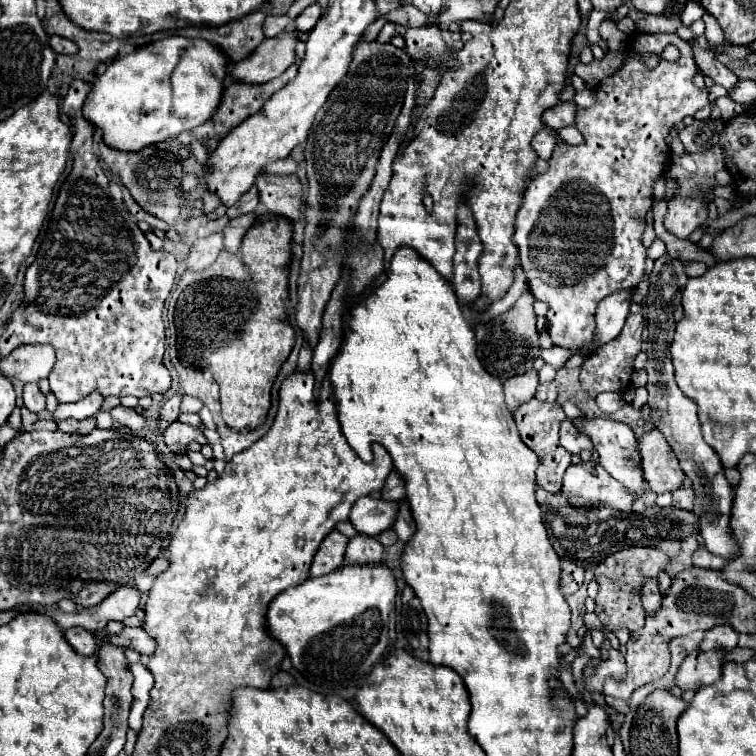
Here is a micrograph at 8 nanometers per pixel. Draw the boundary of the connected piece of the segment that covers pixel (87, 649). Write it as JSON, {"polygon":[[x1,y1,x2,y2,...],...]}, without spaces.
{"polygon":[[74,627,74,629,68,629,64,637,66,637,68,645,74,647,76,653,80,653,80,655,94,655,96,653,96,637,90,631]]}

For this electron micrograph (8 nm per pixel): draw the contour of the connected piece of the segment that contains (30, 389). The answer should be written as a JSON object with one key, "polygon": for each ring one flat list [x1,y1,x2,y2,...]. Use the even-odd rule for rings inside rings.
{"polygon":[[26,383,24,385,24,405,32,413,40,413,46,407,46,397,40,393,38,383]]}

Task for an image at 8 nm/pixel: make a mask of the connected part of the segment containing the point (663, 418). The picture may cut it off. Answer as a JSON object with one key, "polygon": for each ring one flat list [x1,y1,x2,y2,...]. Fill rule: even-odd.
{"polygon":[[662,255,654,263,654,271,650,275,650,289,648,289,648,363,646,363,646,373,648,373,648,407,652,411,652,423,654,427,666,437,670,443,672,451,676,453,682,471,686,477,692,479,692,489,694,489,694,509,692,513,698,517,698,527,700,535,704,539,704,545,710,553,720,555,724,559,732,559,736,555,736,541,730,533,730,509,734,501,734,491,730,483,724,477,724,469,720,465,720,457,716,451,702,439,700,431,700,419,698,419,698,407,692,399,688,399,680,387,676,385,674,379,674,365,670,357,670,345,674,339,674,309,680,305,682,299,682,289,686,285,688,277,684,273,684,265,678,259,672,259,668,255]]}

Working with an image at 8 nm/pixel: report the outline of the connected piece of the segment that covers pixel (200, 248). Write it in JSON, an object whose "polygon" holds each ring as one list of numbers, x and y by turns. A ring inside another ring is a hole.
{"polygon":[[212,233,206,239,198,239,186,259,186,267,190,271,202,271,214,263,218,253,224,249,224,237,222,233]]}

